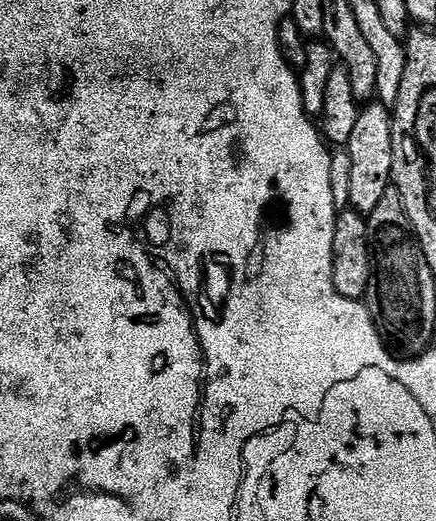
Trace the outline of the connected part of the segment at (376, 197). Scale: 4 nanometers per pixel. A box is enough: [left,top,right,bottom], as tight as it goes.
[346,103,392,215]

